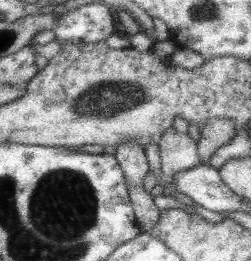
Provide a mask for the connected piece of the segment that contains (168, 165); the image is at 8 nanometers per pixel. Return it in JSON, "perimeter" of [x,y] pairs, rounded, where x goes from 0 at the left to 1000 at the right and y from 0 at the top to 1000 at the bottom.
{"perimeter":[[[689,487],[653,506],[629,544],[641,598],[641,678],[669,709],[689,705],[717,655],[777,640],[801,617],[785,579],[785,544],[753,513],[705,506]]]}

